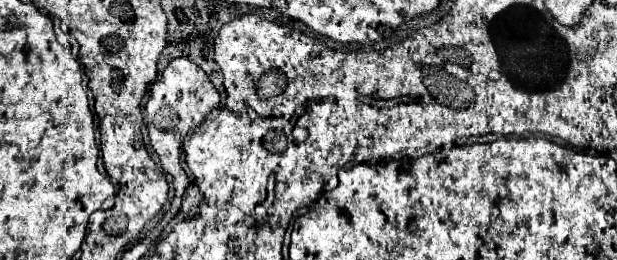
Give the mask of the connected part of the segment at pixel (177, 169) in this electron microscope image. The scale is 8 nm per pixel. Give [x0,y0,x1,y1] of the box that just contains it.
[147,58,219,180]

